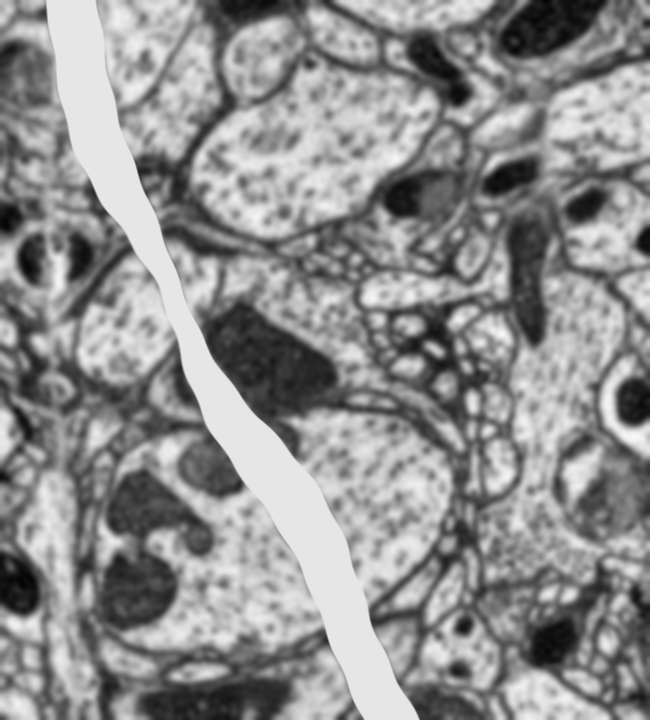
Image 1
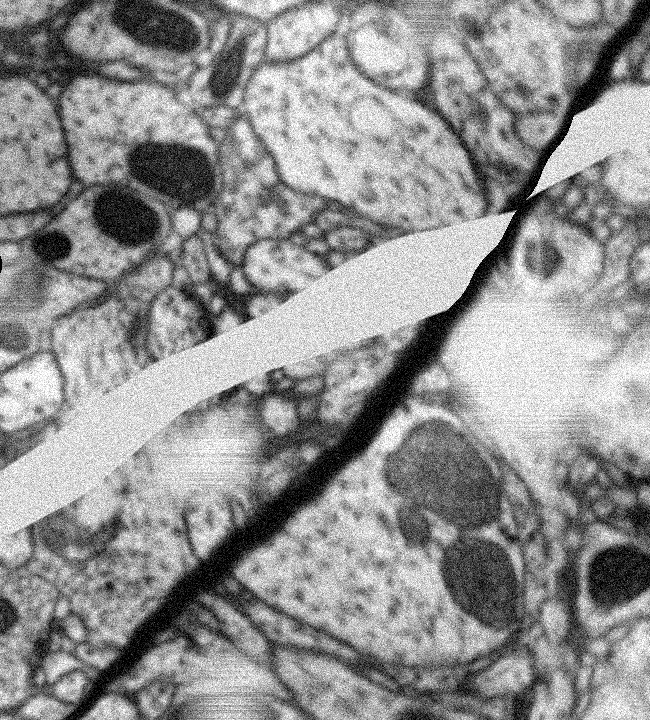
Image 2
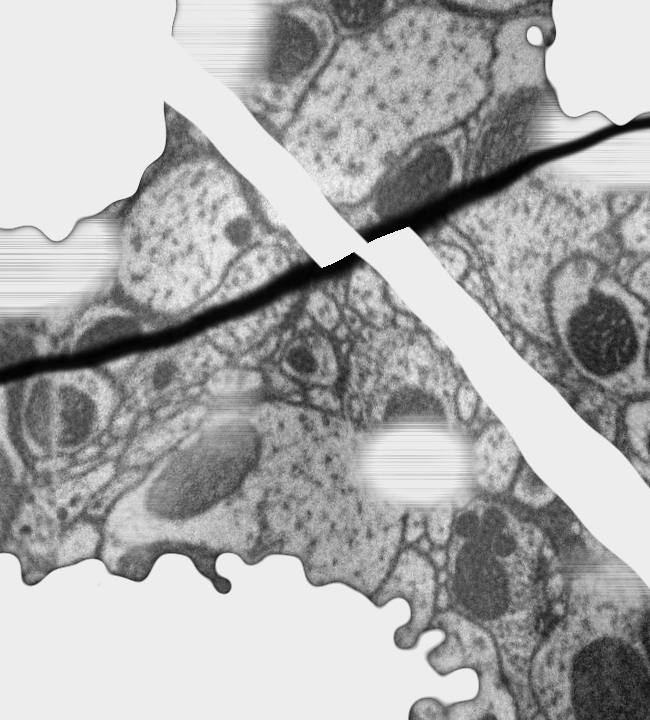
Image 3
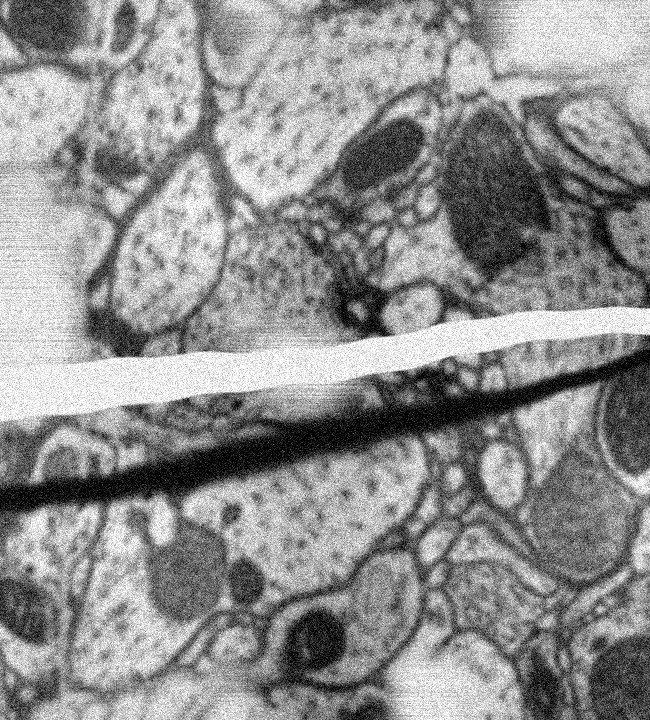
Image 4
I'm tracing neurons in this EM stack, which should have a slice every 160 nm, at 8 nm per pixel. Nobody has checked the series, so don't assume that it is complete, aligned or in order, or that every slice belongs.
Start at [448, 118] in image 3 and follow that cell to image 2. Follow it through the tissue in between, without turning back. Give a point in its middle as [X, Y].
[333, 134]

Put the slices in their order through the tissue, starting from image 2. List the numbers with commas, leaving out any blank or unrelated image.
2, 1, 4, 3

